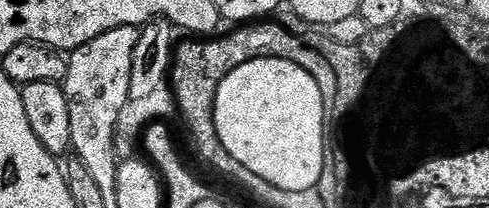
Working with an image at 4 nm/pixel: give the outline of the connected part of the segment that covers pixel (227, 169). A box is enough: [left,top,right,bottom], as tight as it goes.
[171,21,339,184]

